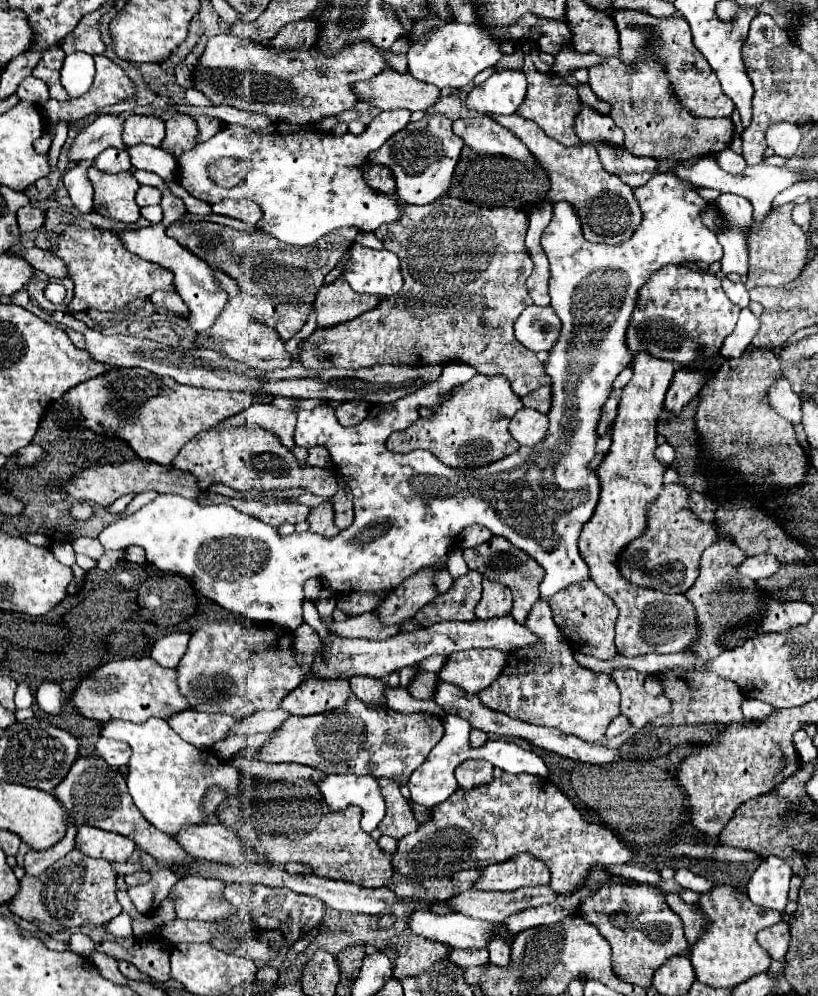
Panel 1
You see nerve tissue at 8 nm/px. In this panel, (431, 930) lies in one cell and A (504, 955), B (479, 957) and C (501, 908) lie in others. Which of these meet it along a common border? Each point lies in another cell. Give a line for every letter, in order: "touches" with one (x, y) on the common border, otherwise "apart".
A: touches (503, 941)
B: touches (470, 949)
C: touches (478, 918)

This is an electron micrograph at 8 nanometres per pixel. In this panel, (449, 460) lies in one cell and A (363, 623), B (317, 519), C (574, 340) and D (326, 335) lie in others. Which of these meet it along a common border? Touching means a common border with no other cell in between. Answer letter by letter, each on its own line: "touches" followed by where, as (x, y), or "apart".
A: apart
B: apart
C: touches (437, 457)
D: touches (505, 380)

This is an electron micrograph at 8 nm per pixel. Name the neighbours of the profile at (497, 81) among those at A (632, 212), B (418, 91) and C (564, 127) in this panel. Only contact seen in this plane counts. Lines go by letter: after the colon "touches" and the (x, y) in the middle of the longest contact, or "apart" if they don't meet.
A: touches (501, 114)
B: apart
C: touches (526, 90)

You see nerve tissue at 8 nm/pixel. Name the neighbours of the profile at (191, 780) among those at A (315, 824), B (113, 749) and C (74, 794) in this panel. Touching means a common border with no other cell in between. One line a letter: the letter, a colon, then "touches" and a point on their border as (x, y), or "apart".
A: touches (240, 778)
B: touches (121, 740)
C: touches (140, 811)

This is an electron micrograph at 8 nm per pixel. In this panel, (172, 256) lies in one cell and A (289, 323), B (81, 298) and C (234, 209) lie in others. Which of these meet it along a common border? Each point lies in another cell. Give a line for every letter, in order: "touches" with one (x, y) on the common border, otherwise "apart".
A: touches (186, 248)
B: touches (145, 259)
C: apart

